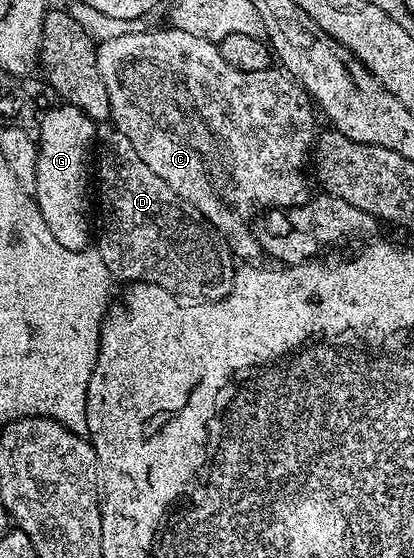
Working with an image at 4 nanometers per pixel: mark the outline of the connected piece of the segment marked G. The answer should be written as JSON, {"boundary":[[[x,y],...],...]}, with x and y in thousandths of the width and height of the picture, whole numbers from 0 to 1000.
{"boundary":[[[155,185],[140,190],[140,195],[135,192],[111,195],[94,211],[89,238],[85,231],[89,254],[85,358],[104,385],[104,400],[114,400],[123,421],[133,421],[133,428],[152,435],[157,446],[203,446],[220,432],[220,418],[215,425],[220,262],[237,244],[239,231],[191,192]]]}

